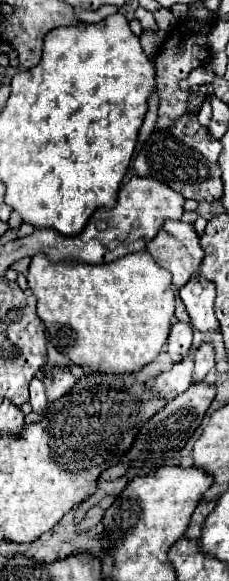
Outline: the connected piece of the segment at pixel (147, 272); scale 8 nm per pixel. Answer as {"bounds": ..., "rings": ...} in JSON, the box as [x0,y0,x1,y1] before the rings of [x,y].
{"bounds":[27,251,175,375],"rings":[[[139,251],[139,253],[131,253],[125,255],[113,263],[105,263],[105,265],[85,265],[85,263],[53,263],[47,255],[37,253],[37,257],[33,257],[29,269],[27,269],[27,281],[29,281],[29,289],[33,291],[33,295],[37,297],[37,317],[43,321],[43,325],[49,331],[49,339],[51,343],[57,347],[57,351],[65,353],[75,365],[79,367],[87,367],[91,373],[111,373],[111,375],[125,375],[125,373],[137,373],[141,371],[147,363],[151,363],[161,351],[163,345],[167,343],[167,335],[171,331],[171,323],[173,323],[173,315],[175,315],[175,295],[171,289],[171,273],[167,269],[161,269],[157,265],[157,261],[147,253],[147,251]]]}

